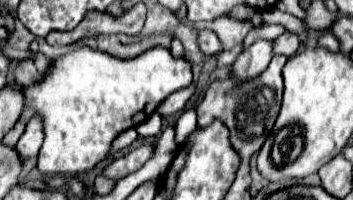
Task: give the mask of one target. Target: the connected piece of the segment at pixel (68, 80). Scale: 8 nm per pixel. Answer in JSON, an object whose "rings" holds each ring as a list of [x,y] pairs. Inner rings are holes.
{"rings":[[[78,45],[74,51],[54,59],[40,81],[22,87],[24,107],[32,107],[44,123],[44,143],[38,153],[38,169],[42,173],[82,173],[104,161],[112,149],[112,141],[126,129],[136,127],[142,119],[150,117],[156,107],[174,91],[188,87],[192,81],[192,65],[186,57],[174,57],[170,49],[158,45],[132,59],[110,55],[98,47]]]}

